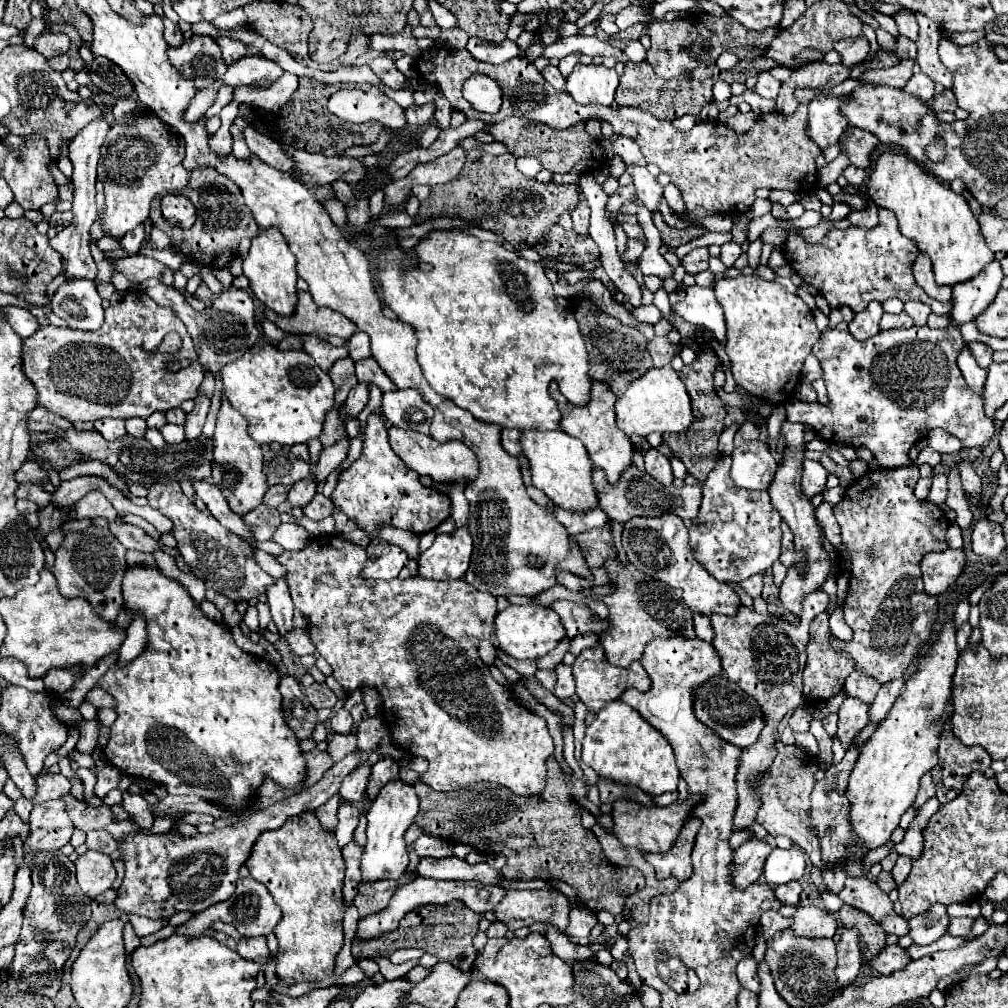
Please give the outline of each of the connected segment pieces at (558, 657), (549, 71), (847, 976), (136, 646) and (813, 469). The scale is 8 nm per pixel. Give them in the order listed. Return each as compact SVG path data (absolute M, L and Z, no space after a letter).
M565 638L557 648L553 648L553 652L549 652L543 658L539 658L537 660L537 668L547 668L547 670L557 668L557 664L563 662L563 656L567 654L567 650L569 650L569 638Z
M547 66L545 70L543 70L543 76L545 76L545 80L555 88L555 90L563 90L565 88L565 78L561 76L561 72L559 72L559 68L557 66Z
M853 928L841 930L841 940L839 940L839 948L837 948L839 966L835 970L841 988L855 982L855 978L861 970L861 946L859 946L857 936L859 936L859 932L853 932Z
M137 616L131 626L127 628L127 638L119 650L119 656L117 656L117 664L125 666L129 664L129 660L135 660L143 650L145 650L145 644L147 644L147 628L145 628L145 618Z
M803 460L803 476L801 476L801 488L803 494L807 498L813 498L815 494L825 490L825 482L827 482L827 470L821 466L821 462L817 460Z

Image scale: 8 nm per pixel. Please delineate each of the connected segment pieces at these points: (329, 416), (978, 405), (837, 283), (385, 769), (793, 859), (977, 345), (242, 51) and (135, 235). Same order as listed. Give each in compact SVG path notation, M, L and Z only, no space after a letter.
M333 406L327 414L325 414L325 428L321 430L321 436L317 440L309 440L307 446L309 446L309 454L311 454L311 466L317 464L319 460L319 452L325 448L325 446L331 446L335 444L337 440L341 440L345 436L345 428L341 428L341 422L339 422L339 410Z
M991 262L983 272L979 272L975 278L955 284L953 286L953 298L955 302L955 318L951 320L951 326L945 330L933 330L933 328L909 328L909 330L881 330L877 336L869 340L855 340L847 328L847 322L837 324L835 328L825 328L821 332L821 340L813 346L813 354L819 358L827 386L829 404L809 404L795 398L787 401L787 420L792 423L805 424L815 430L815 434L821 440L827 442L845 442L847 446L865 446L873 452L873 448L891 448L893 438L899 438L907 446L923 440L933 428L943 428L949 434L957 436L965 448L981 448L985 446L991 436L995 434L995 424L991 418L983 412L983 400L977 396L977 392L969 392L969 386L965 384L965 378L961 376L957 368L957 354L965 346L961 332L957 326L973 322L989 304L995 300L999 288L1001 288L1003 272L999 262Z
M773 204L771 214L781 220L783 228L791 230L791 234L785 242L785 256L787 256L789 264L803 278L805 284L815 286L821 294L825 292L825 298L831 304L831 308L849 306L853 312L861 312L861 310L865 310L865 306L871 300L885 302L889 298L899 298L901 302L912 300L925 302L931 306L931 310L935 314L947 316L951 312L949 302L941 304L937 300L931 300L923 288L917 286L911 266L913 266L919 250L909 238L905 238L899 232L897 218L893 212L879 208L879 226L875 226L871 230L859 228L859 226L849 226L847 230L833 228L815 246L807 244L791 228L791 220L787 218L785 208L781 204Z
M383 756L379 758L379 762L373 766L373 774L369 778L369 786L367 786L367 796L371 800L377 798L379 790L389 782L389 780L397 780L399 776L399 764L389 758L389 756Z
M797 846L789 848L789 850L775 848L765 862L763 880L769 886L801 880L805 866L807 866L807 860L805 860L805 852L801 852L801 848L797 848Z
M971 342L969 344L969 348L971 348L971 352L973 352L973 356L975 356L975 360L977 360L977 364L981 366L981 368L989 368L989 364L993 362L991 360L991 354L993 354L993 350L987 346L987 344L981 344L981 342Z
M219 38L217 44L223 50L223 58L227 60L227 64L231 64L233 60L241 60L247 54L247 46L241 44L239 40L229 40L229 38Z
M137 226L131 234L125 234L125 236L123 236L121 248L123 248L127 254L137 254L143 240L145 240L145 230L143 230L143 226Z

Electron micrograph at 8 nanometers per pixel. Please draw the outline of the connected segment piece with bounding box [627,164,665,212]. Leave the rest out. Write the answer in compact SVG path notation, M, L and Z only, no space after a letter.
M627 164L627 174L633 176L637 198L645 204L649 212L659 212L659 204L663 200L663 186L657 182L655 176L649 174L647 168L637 168Z

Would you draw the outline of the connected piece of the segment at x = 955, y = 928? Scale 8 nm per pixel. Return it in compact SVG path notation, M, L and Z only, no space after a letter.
M951 918L949 924L949 934L951 936L967 936L971 932L973 918Z

